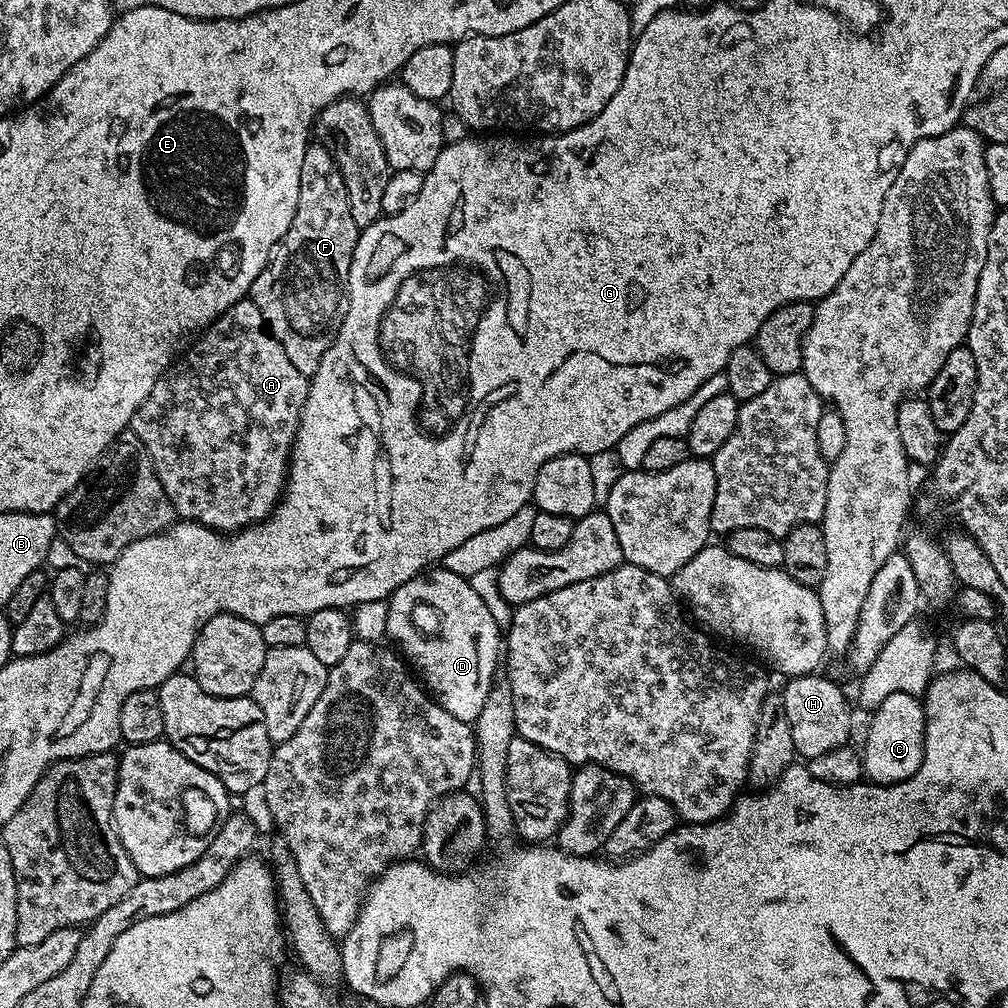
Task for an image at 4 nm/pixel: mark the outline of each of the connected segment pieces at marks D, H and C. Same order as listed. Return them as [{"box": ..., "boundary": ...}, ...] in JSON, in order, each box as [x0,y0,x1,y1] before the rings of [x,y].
[{"box":[387,566,502,724],"boundary":[[[433,566],[419,576],[410,578],[410,582],[398,586],[398,590],[392,592],[387,602],[387,639],[393,640],[391,643],[402,653],[403,659],[419,673],[423,687],[442,706],[442,710],[454,714],[454,718],[467,724],[475,722],[478,714],[482,714],[486,694],[490,694],[492,689],[496,663],[499,660],[501,663],[502,660],[502,629],[494,622],[494,618],[490,618],[490,610],[486,610],[486,602],[478,598],[471,579],[450,574],[450,570],[442,566]]]},{"box":[782,675,852,761],"boundary":[[[820,675],[791,677],[788,685],[782,689],[786,722],[790,722],[796,754],[805,761],[845,747],[849,743],[848,735],[852,732],[852,708],[848,705],[847,694],[834,681]]]},{"box":[864,694,924,785],"boundary":[[[890,694],[882,706],[871,709],[868,737],[864,740],[864,776],[873,785],[897,784],[910,778],[922,766],[924,757],[924,705],[921,697],[910,694]]]}]

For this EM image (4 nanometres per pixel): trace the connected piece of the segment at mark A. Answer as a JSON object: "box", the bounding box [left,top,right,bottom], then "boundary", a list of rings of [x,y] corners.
{"box":[130,298,309,534],"boundary":[[[250,298],[234,302],[230,310],[223,312],[207,330],[200,333],[195,343],[161,374],[158,382],[154,382],[154,390],[150,390],[150,398],[146,398],[142,406],[138,406],[138,410],[132,415],[130,425],[131,435],[137,436],[142,446],[146,446],[146,454],[150,454],[150,462],[154,462],[158,482],[162,482],[162,490],[166,490],[166,498],[170,498],[177,517],[212,528],[215,532],[231,534],[242,528],[248,528],[251,524],[258,524],[272,515],[272,511],[284,494],[288,458],[292,455],[292,443],[296,440],[296,428],[300,425],[300,411],[306,402],[308,381],[309,377],[295,368],[294,362],[286,358],[286,350],[282,350],[280,343],[269,334],[264,326],[262,310],[258,310],[258,306],[254,306]]]}

